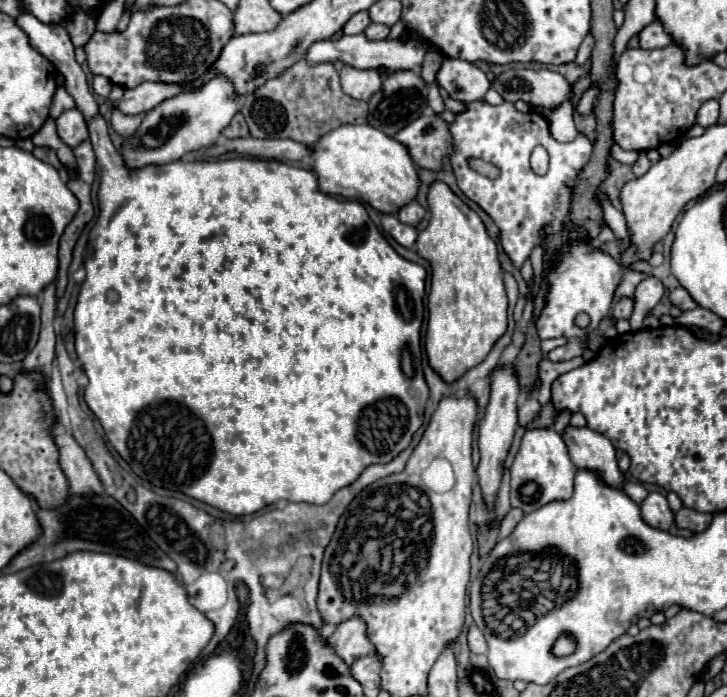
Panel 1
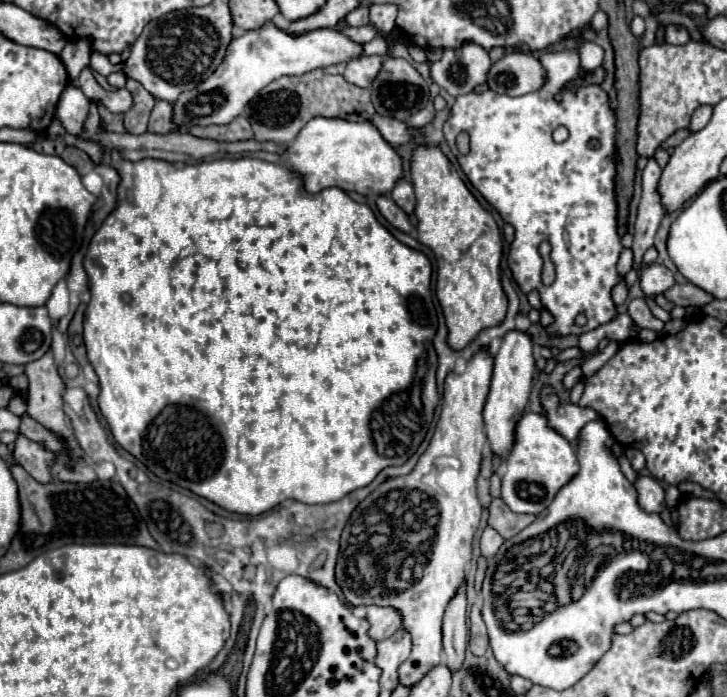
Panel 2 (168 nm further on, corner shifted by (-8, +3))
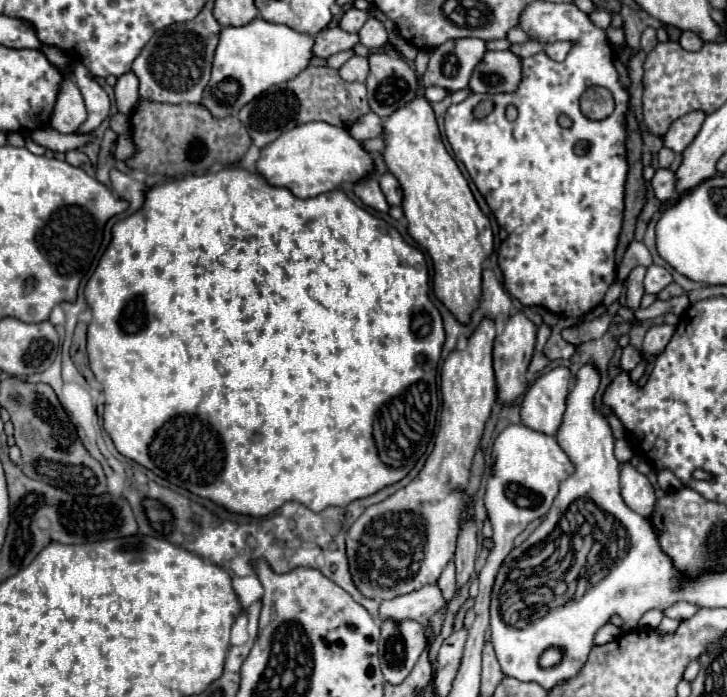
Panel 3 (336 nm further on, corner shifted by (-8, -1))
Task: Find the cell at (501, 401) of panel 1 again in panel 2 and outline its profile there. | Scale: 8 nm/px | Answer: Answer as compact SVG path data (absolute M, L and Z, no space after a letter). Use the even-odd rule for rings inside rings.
M510 331L502 337L502 345L494 357L494 373L492 373L492 385L490 393L484 405L484 425L486 435L490 441L492 451L498 457L506 457L514 443L514 425L522 417L530 389L532 389L532 377L534 377L534 355L532 355L532 337L526 331Z

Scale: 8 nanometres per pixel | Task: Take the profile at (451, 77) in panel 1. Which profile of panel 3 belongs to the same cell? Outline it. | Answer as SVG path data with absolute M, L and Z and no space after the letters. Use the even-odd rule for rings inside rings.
M476 37L446 41L430 51L430 63L424 73L424 85L436 85L448 93L468 87L470 75L486 53L486 43Z

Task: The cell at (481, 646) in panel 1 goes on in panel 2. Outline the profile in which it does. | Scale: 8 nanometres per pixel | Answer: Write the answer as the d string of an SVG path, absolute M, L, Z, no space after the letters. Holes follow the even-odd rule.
M472 605L470 611L470 649L474 655L484 655L484 651L488 649L488 633L478 605Z

